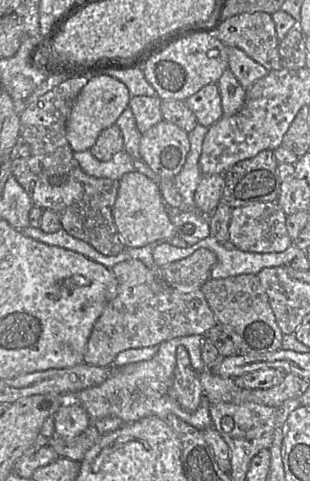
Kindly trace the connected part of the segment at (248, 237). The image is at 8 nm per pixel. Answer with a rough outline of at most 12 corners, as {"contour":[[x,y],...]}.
{"contour":[[277,202],[231,211],[228,242],[246,252],[292,244]]}

